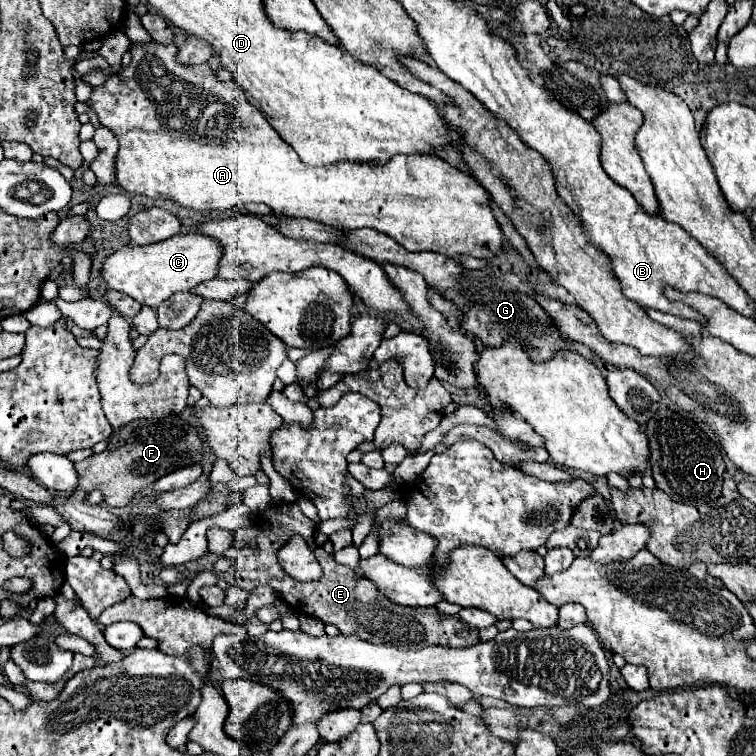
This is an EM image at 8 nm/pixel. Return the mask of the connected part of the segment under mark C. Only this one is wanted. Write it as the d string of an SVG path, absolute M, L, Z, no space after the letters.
M201 232L177 234L149 246L123 246L103 264L103 280L109 288L119 290L137 302L157 308L175 292L191 292L201 282L217 278L221 262L221 244Z

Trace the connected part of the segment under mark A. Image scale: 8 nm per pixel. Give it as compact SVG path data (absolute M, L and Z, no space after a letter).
M155 40L145 42L145 44L131 44L131 64L117 72L111 74L101 86L95 86L87 104L95 110L95 114L99 116L99 122L103 126L109 126L115 136L119 138L119 152L115 158L115 170L117 170L117 182L128 193L149 196L149 198L169 198L185 208L193 208L199 212L205 210L229 210L231 206L237 204L249 204L249 202L263 202L267 204L273 214L277 216L293 216L293 218L309 218L309 220L317 220L321 224L333 226L333 228L347 228L347 230L355 230L355 228L375 228L377 232L385 232L387 236L391 236L393 240L397 240L397 244L401 244L405 250L409 252L439 252L443 256L453 256L453 260L457 264L461 264L463 256L473 256L473 258L485 258L491 260L495 256L499 256L503 252L503 232L493 216L491 210L491 198L489 192L467 172L451 166L449 162L437 158L437 156L421 156L421 154L397 154L393 156L389 162L385 164L333 164L333 166L317 166L311 168L307 164L301 164L301 158L297 156L297 152L293 152L293 148L289 148L289 144L285 144L285 140L281 140L281 136L275 132L275 128L265 120L265 116L261 116L261 112L251 106L251 102L247 100L245 92L241 92L241 86L231 80L231 82L219 82L215 78L215 72L207 66L207 64L199 64L199 66L181 66L175 62L175 54L178 52L176 44L157 44Z

